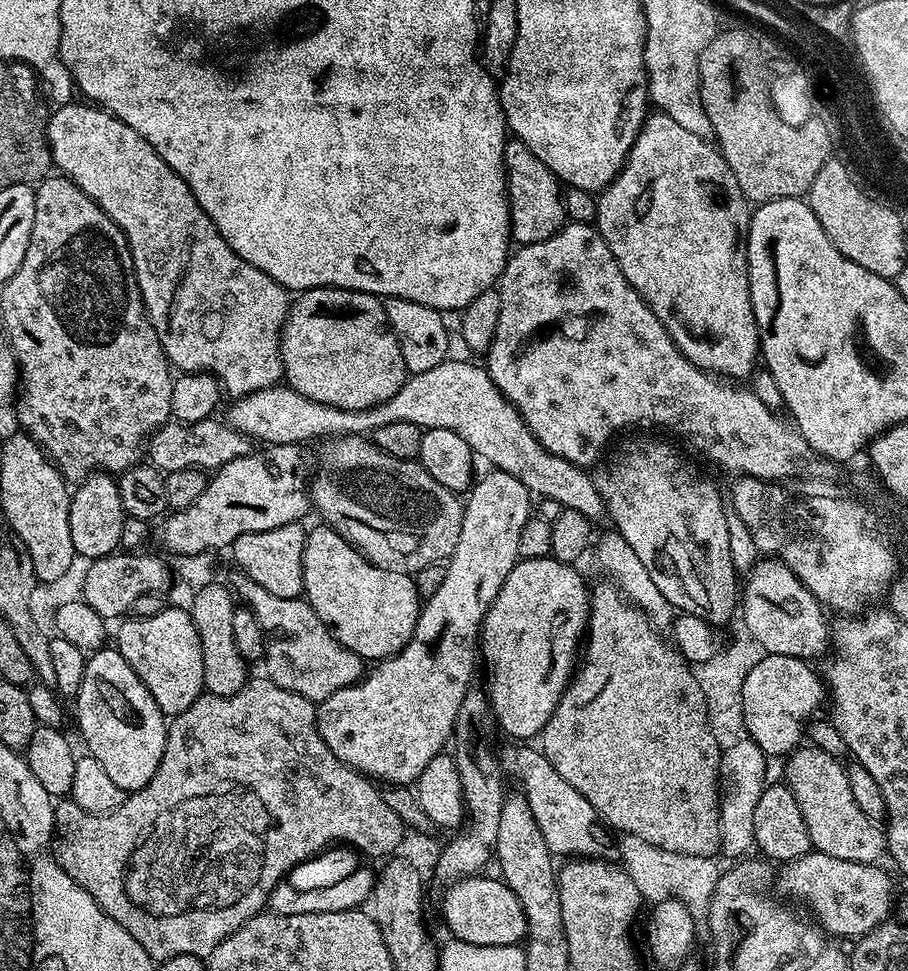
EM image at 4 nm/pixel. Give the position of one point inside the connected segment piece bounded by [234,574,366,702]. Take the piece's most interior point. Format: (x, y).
(303, 656)

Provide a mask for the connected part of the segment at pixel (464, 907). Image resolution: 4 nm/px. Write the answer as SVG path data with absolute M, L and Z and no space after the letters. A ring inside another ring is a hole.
M488 874L467 876L445 891L444 924L455 939L474 946L510 946L519 945L527 937L528 922L522 902L503 879L495 879L491 880Z

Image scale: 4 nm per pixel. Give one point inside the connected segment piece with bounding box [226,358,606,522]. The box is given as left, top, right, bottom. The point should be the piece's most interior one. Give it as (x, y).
(457, 395)

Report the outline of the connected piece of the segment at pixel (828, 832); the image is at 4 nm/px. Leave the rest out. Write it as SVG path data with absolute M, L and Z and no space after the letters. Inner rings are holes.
M801 746L787 757L788 765L784 768L783 779L794 794L798 808L802 810L802 818L806 822L806 830L810 834L813 849L822 854L830 854L830 858L846 858L846 862L875 865L876 860L886 852L886 836L880 828L864 813L862 805L856 801L856 792L848 781L848 772L841 761L825 750L813 746Z

